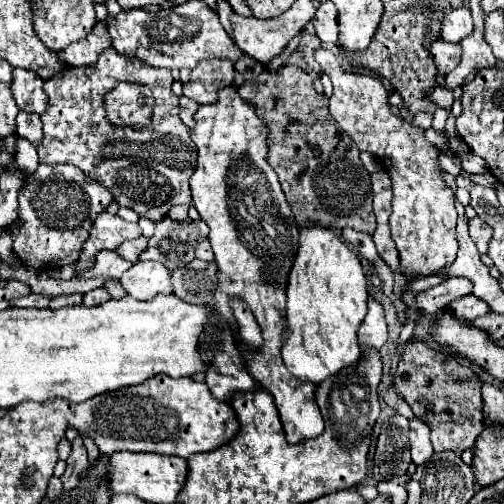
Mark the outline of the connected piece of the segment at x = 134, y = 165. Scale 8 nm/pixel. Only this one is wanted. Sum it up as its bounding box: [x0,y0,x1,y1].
[38,49,196,223]

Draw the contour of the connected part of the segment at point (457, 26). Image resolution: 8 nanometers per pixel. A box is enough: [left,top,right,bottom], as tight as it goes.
[440,7,472,43]

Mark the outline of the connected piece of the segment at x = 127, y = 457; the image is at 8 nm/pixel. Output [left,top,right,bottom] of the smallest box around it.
[110,451,188,503]

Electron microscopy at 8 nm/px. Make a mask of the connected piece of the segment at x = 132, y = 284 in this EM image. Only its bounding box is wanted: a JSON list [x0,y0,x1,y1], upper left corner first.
[120,261,172,301]

